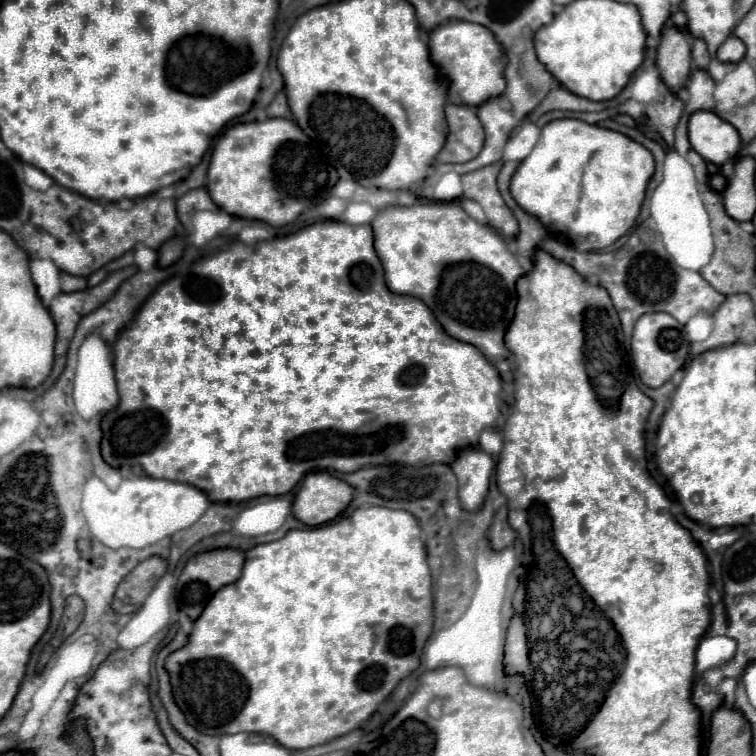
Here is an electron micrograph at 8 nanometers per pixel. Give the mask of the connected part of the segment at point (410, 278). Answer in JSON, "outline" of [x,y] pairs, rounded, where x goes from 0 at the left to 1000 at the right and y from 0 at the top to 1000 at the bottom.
{"outline":[[[599,267],[515,272],[499,283],[491,299],[496,307],[496,333],[507,347],[509,370],[517,386],[557,394],[575,413],[578,423],[586,429],[594,444],[631,458],[649,479],[663,479],[676,471],[676,466],[668,460],[665,447],[681,418],[681,373],[694,360],[660,307],[634,296],[607,270]]]}

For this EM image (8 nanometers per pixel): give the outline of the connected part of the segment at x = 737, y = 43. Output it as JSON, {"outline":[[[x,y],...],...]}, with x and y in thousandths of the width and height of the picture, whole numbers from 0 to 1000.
{"outline":[[[964,48],[954,61],[951,61],[951,66],[948,66],[948,77],[954,79],[954,82],[978,82],[978,79],[983,79],[983,74],[985,74],[985,58],[983,58],[983,53],[978,53],[975,48]]]}

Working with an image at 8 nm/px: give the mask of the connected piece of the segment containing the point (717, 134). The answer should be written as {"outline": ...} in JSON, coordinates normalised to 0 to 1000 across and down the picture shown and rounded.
{"outline":[[[919,148],[914,153],[911,185],[922,204],[948,220],[970,212],[980,193],[980,180],[975,169],[954,159],[946,148]]]}

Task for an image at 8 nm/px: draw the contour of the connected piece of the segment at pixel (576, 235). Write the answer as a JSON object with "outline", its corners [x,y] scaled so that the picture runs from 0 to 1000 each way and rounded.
{"outline":[[[742,156],[716,169],[708,196],[676,235],[676,259],[739,320],[766,333],[795,331],[837,302],[864,222],[861,201],[827,177]]]}

